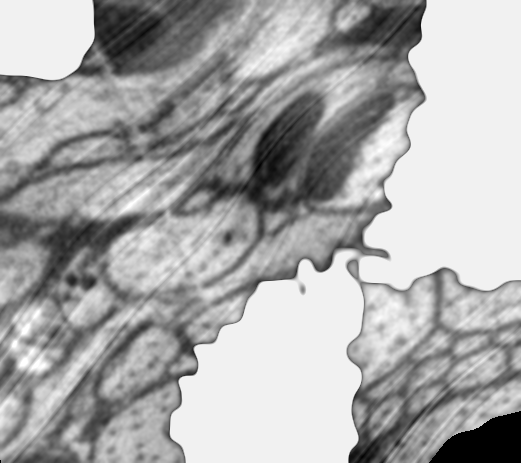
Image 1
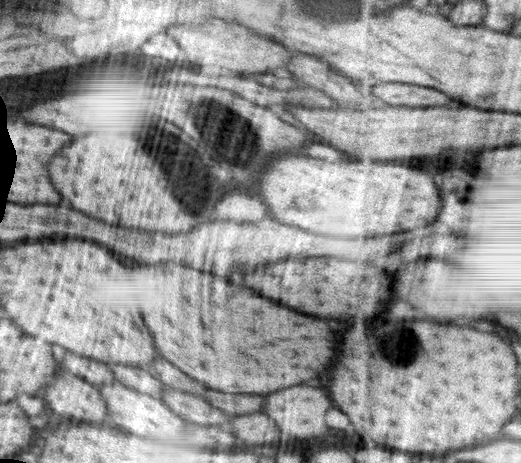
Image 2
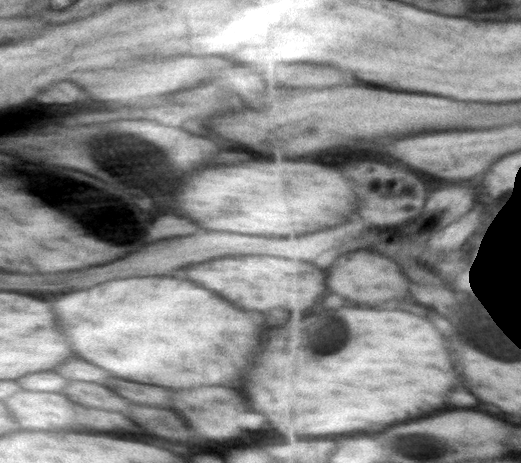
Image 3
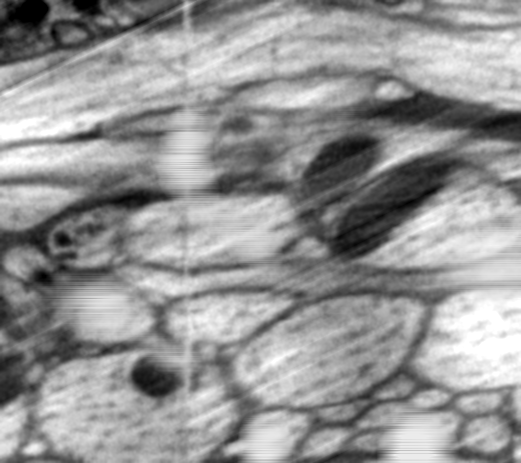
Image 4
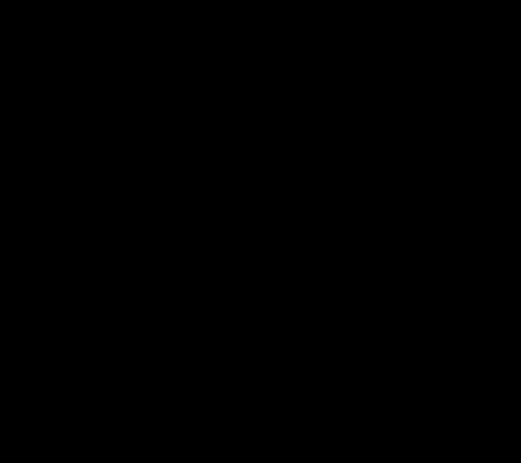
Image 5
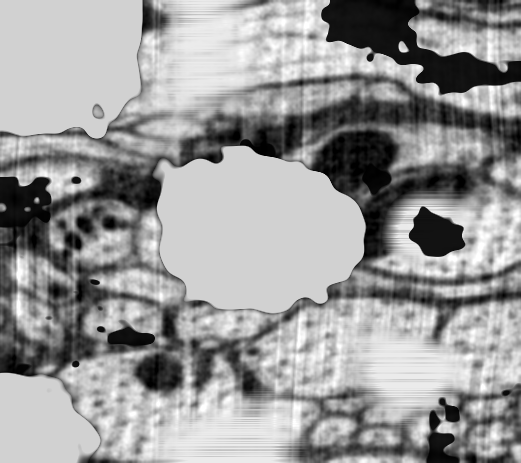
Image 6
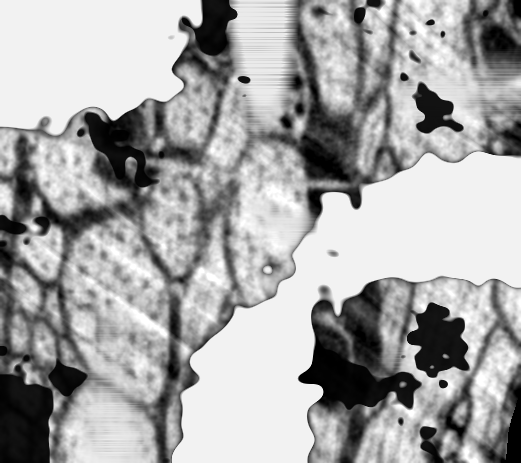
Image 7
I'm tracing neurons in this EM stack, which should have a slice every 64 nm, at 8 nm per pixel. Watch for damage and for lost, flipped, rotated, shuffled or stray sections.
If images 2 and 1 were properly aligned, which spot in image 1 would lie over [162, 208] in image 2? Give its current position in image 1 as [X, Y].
[365, 180]

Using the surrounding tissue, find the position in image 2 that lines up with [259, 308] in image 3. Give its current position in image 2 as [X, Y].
[320, 312]

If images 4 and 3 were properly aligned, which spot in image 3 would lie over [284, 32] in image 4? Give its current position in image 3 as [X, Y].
[176, 13]

